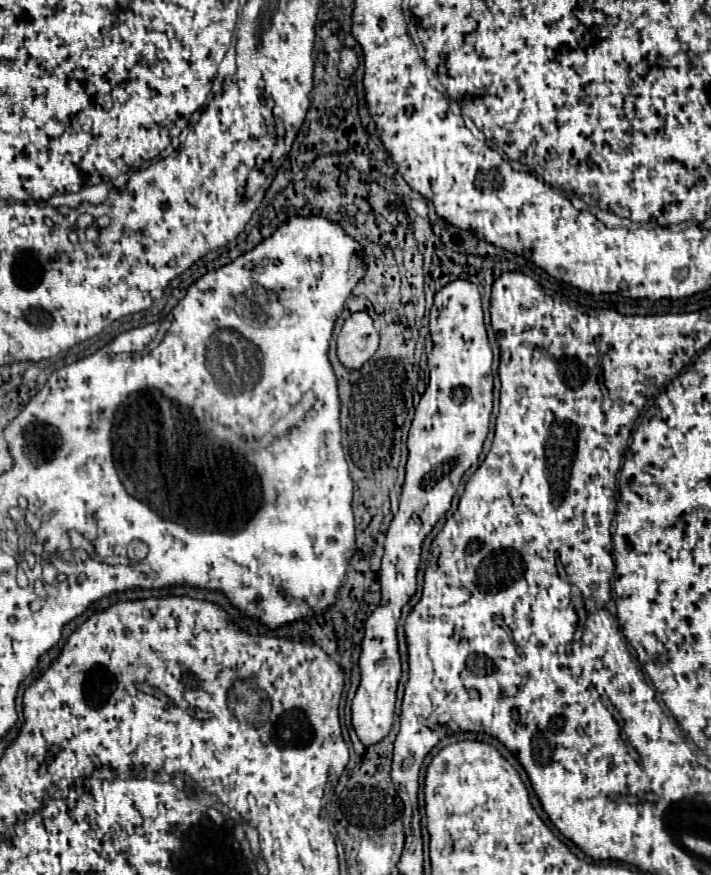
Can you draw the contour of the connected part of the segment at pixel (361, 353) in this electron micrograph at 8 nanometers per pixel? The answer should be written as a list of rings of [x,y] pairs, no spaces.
[[[352,313],[338,339],[336,353],[348,371],[358,371],[378,349],[378,331],[368,313]]]

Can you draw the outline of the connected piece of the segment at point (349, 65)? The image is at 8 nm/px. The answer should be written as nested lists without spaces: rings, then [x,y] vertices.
[[[344,47],[344,49],[340,51],[340,65],[338,65],[340,77],[342,77],[342,79],[348,79],[348,77],[356,71],[356,67],[358,67],[358,57],[356,57],[356,53],[354,53],[352,49]]]

